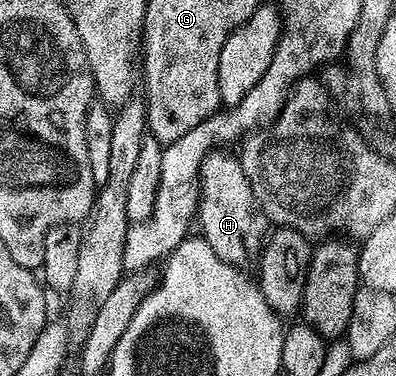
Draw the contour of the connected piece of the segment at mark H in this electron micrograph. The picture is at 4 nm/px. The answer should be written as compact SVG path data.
M216 148L205 156L199 169L199 212L197 226L200 226L201 236L217 252L221 260L240 268L246 267L246 262L258 259L264 241L269 233L269 219L253 196L253 188L241 168L238 157L234 153L223 154L222 149Z

